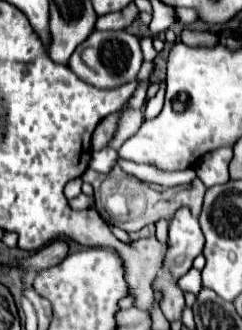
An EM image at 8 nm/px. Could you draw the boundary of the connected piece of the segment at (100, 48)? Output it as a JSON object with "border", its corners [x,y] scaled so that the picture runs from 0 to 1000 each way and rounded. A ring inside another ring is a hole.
{"border":[[[388,91],[314,152],[289,176],[289,206],[322,236],[347,248],[405,261],[405,267],[479,267],[521,248],[545,248],[579,212],[587,194],[587,152],[579,152],[579,115],[562,103],[537,103],[521,91],[504,97],[413,97]]]}

